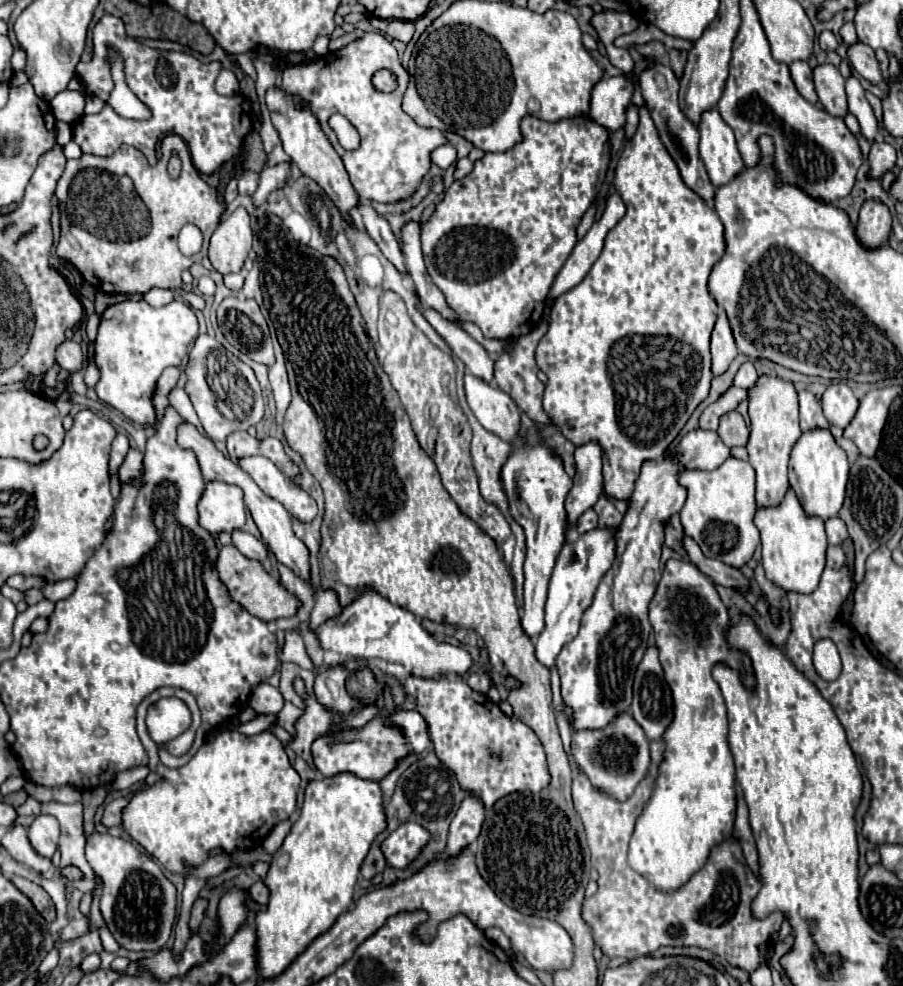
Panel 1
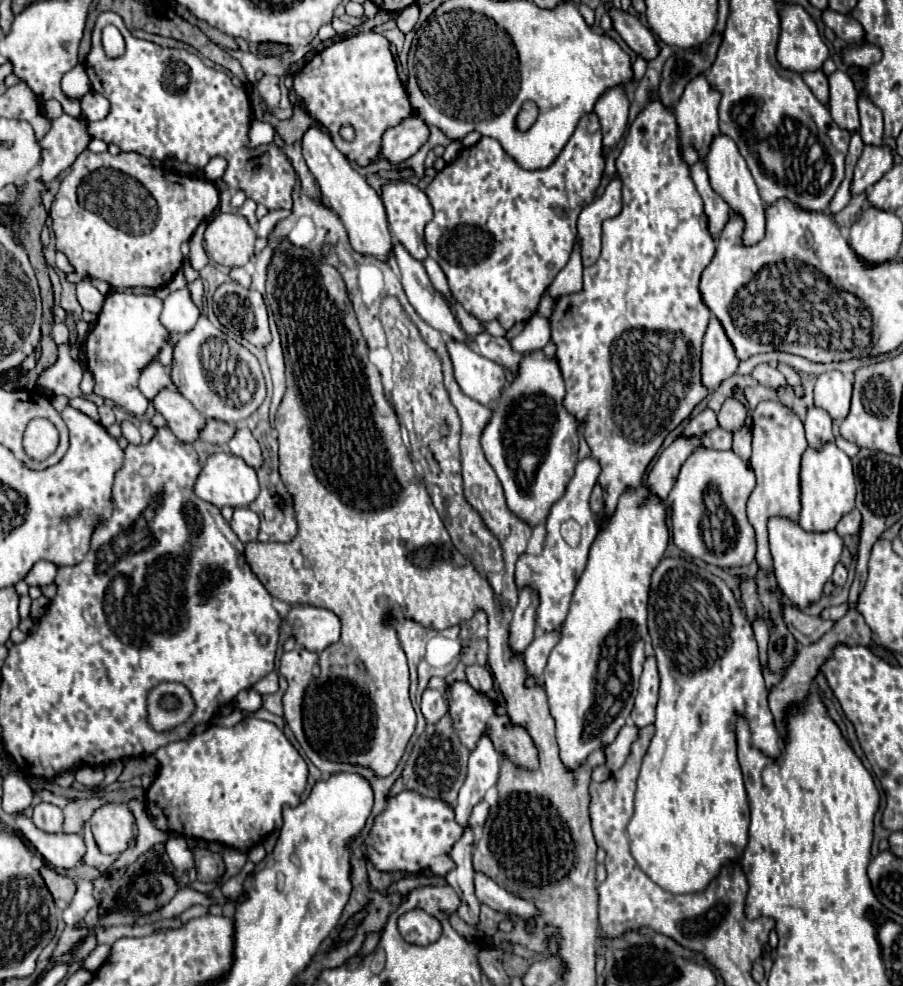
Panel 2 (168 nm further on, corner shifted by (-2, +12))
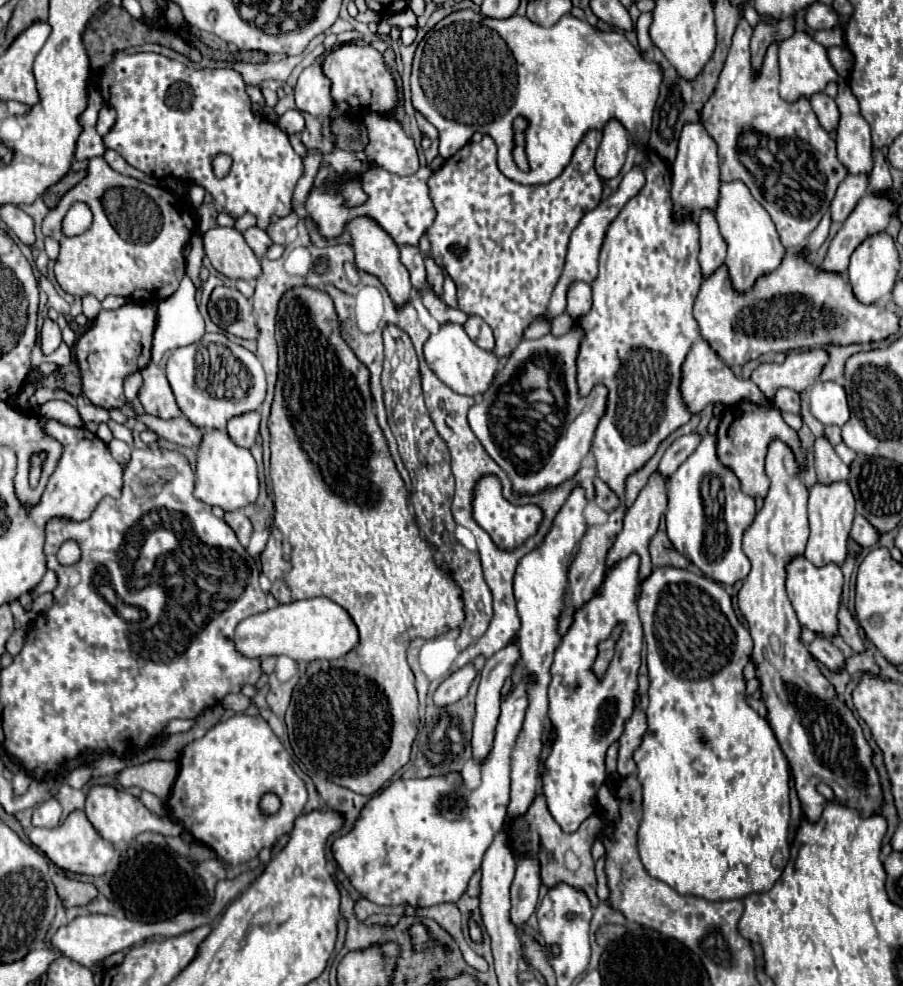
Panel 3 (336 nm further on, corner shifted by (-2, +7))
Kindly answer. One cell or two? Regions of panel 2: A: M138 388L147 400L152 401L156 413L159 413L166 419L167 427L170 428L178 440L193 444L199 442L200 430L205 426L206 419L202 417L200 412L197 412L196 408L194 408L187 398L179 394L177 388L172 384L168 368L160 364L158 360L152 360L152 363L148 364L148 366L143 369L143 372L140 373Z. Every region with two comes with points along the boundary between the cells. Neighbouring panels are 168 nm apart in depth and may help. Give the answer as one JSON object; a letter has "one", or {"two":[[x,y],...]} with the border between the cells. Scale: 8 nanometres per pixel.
{"A":{"two":[[176,391],[168,387],[162,387],[153,396],[152,400]]}}

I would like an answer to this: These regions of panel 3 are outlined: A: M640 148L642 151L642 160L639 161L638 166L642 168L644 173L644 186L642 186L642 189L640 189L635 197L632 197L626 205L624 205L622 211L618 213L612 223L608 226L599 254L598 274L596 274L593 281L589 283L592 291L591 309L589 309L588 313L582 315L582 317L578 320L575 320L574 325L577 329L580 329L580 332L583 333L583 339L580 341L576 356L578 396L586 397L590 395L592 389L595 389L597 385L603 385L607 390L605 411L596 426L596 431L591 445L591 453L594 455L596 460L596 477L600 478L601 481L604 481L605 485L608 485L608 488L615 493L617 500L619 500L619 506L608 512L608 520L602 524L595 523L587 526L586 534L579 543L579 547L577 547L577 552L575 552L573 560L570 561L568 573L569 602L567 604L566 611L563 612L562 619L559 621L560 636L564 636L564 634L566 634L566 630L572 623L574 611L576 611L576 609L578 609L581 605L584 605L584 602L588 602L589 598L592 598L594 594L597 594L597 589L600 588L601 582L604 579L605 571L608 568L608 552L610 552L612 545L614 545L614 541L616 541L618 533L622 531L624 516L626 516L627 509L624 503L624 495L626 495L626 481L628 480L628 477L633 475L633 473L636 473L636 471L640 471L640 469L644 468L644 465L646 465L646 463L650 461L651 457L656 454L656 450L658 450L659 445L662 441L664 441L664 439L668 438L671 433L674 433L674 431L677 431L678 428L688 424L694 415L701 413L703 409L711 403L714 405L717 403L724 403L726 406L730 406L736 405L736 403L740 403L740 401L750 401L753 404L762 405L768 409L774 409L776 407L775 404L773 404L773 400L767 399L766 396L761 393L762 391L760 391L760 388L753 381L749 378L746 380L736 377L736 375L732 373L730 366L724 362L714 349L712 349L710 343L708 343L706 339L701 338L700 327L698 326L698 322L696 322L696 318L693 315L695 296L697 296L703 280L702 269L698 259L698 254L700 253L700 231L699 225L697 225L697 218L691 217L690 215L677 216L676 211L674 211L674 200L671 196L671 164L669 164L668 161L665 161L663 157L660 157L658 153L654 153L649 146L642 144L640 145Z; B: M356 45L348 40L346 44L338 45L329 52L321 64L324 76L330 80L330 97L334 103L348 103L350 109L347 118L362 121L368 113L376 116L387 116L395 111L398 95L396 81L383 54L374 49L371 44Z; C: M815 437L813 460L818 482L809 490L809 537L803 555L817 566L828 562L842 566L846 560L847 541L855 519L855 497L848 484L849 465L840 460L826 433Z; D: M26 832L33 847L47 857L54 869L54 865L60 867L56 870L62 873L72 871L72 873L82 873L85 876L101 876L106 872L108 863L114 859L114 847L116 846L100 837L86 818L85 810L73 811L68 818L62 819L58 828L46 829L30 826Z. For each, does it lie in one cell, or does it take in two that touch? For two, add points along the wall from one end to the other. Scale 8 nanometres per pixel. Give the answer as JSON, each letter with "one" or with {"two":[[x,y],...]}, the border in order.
{"A":{"two":[[700,338],[689,348],[682,365],[682,382],[679,385],[683,402],[694,414]]},"B":"one","C":{"two":[[847,480],[841,479],[826,483],[818,482]]},"D":"one"}

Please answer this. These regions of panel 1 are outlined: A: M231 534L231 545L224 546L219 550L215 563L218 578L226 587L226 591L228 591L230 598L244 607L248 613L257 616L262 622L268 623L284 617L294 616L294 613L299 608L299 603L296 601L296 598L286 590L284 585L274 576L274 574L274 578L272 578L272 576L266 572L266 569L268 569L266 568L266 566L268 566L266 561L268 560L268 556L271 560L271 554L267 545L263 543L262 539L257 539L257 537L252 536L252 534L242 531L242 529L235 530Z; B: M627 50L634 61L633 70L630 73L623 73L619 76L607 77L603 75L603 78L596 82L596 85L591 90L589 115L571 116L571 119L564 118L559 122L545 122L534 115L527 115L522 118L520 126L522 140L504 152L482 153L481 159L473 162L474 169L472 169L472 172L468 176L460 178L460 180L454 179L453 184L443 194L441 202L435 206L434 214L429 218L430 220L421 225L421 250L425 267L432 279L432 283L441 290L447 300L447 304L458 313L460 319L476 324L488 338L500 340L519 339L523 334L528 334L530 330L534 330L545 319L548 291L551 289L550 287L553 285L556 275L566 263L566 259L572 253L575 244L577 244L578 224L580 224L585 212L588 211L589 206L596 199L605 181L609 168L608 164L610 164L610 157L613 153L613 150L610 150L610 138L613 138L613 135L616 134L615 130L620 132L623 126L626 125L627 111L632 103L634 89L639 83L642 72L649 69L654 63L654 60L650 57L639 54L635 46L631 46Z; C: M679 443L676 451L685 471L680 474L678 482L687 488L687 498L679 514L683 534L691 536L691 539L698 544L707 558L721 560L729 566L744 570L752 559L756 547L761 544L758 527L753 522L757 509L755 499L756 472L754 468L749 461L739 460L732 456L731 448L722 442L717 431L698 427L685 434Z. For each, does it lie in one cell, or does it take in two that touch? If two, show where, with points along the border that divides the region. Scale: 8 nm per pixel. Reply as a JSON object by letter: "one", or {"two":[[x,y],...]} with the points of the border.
{"A":{"two":[[231,545],[250,559],[256,559],[265,566]]},"B":{"two":[[589,115],[591,119],[606,127],[613,134]]},"C":{"two":[[730,454],[718,467],[713,469],[690,468],[685,470]]}}

